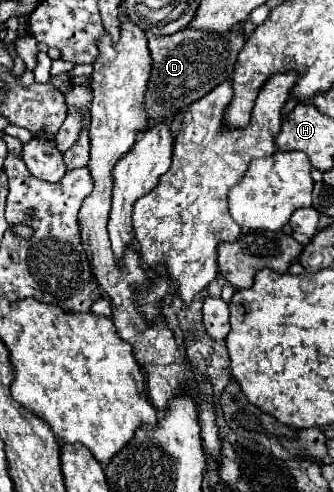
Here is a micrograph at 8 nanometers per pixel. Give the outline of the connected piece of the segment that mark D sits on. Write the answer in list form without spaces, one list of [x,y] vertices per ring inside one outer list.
[[[182,29],[168,37],[158,37],[152,33],[146,33],[146,37],[150,57],[154,61],[144,105],[148,115],[146,129],[152,129],[158,123],[170,123],[178,111],[208,95],[220,83],[228,81],[236,67],[236,57],[244,45],[242,31],[206,33],[200,29]]]

